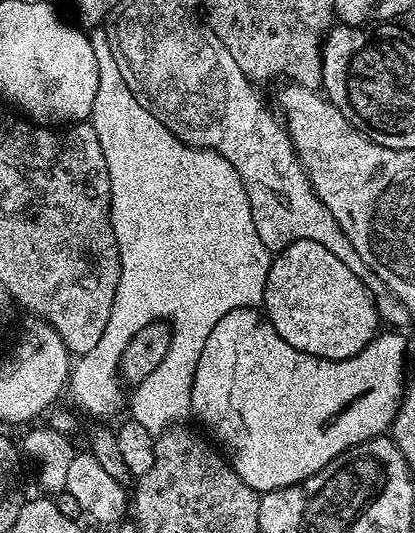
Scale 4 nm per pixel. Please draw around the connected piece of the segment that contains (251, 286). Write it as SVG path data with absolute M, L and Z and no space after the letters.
M94 26L88 32L88 37L91 41L91 49L95 49L95 61L99 65L99 90L95 92L91 122L99 137L103 157L107 161L107 173L111 185L109 216L121 258L119 285L115 289L115 301L108 322L114 330L121 323L122 327L120 325L120 328L125 331L131 328L148 328L153 325L149 323L155 322L156 319L164 319L169 327L177 323L177 339L193 339L193 347L197 347L197 351L203 353L203 345L207 345L207 337L211 337L211 329L215 329L215 325L219 325L219 321L223 321L223 317L227 317L227 313L240 307L256 308L258 305L264 304L271 252L265 248L263 241L259 241L259 233L255 233L255 221L251 217L251 205L247 201L245 186L239 173L235 173L231 161L227 161L219 153L208 151L205 147L193 147L181 139L176 139L150 111L143 109L143 105L139 105L135 93L131 93L131 89L127 89L127 81L123 81L123 77L119 73L119 65L115 65L115 57L111 53L111 45L107 41L104 26Z

